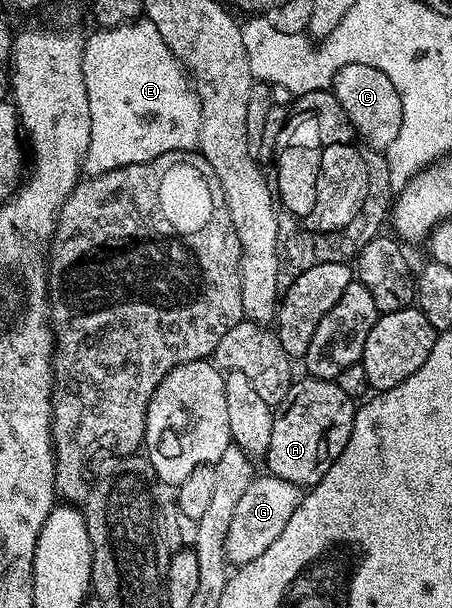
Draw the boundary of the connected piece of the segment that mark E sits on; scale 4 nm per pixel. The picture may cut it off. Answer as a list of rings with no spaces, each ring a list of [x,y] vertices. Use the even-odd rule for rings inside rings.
[[[146,18],[120,24],[117,28],[100,28],[84,41],[82,74],[90,102],[90,142],[84,155],[83,171],[100,176],[122,166],[150,162],[167,152],[188,154],[200,143],[200,100],[184,65]]]

